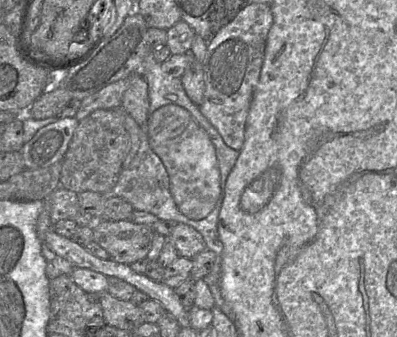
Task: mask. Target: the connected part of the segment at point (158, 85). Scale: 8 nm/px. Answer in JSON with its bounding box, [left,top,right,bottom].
[109,48,239,256]

